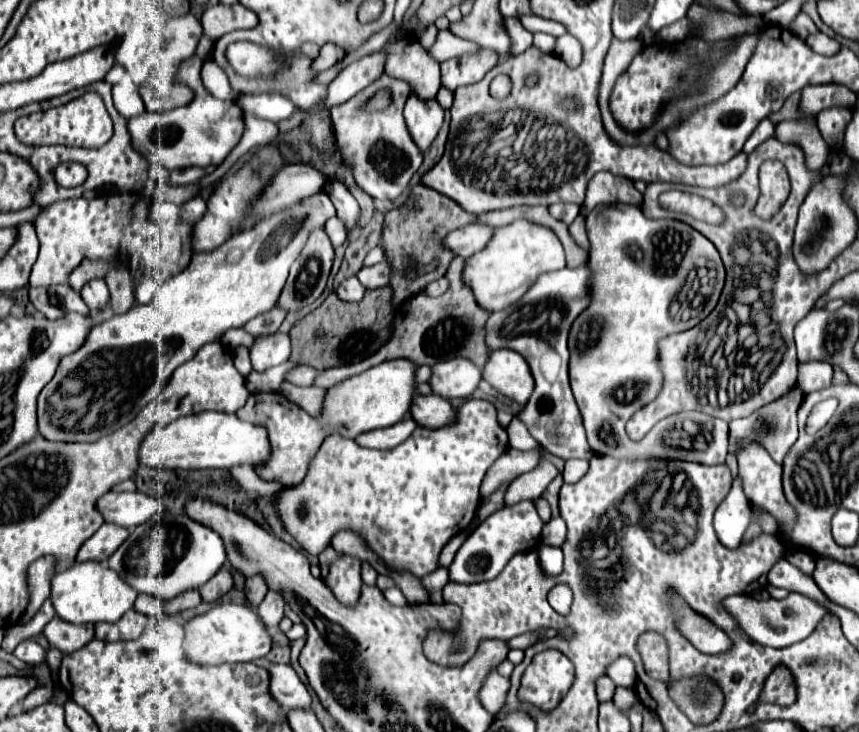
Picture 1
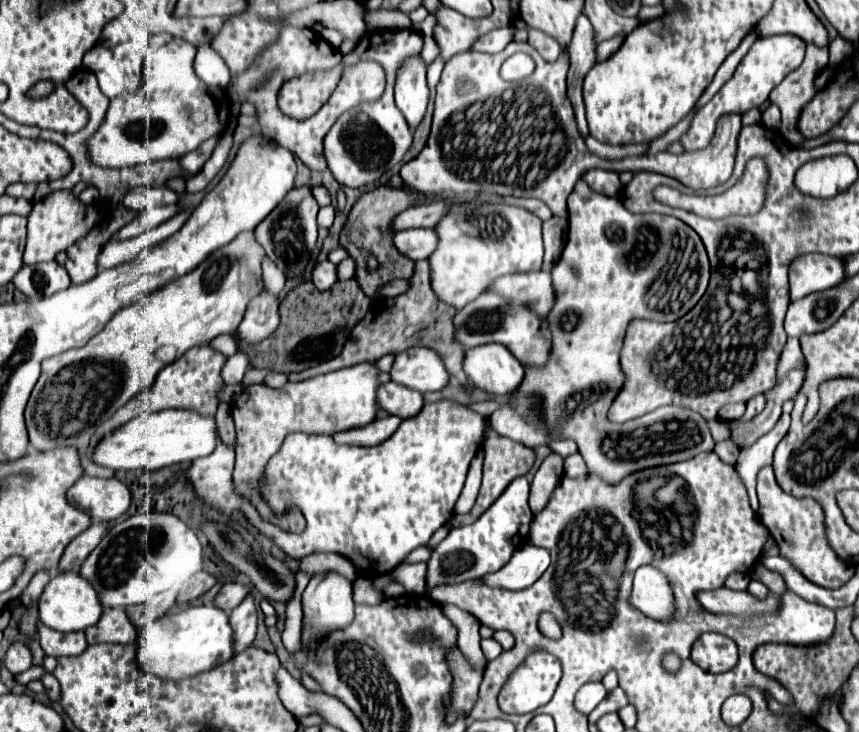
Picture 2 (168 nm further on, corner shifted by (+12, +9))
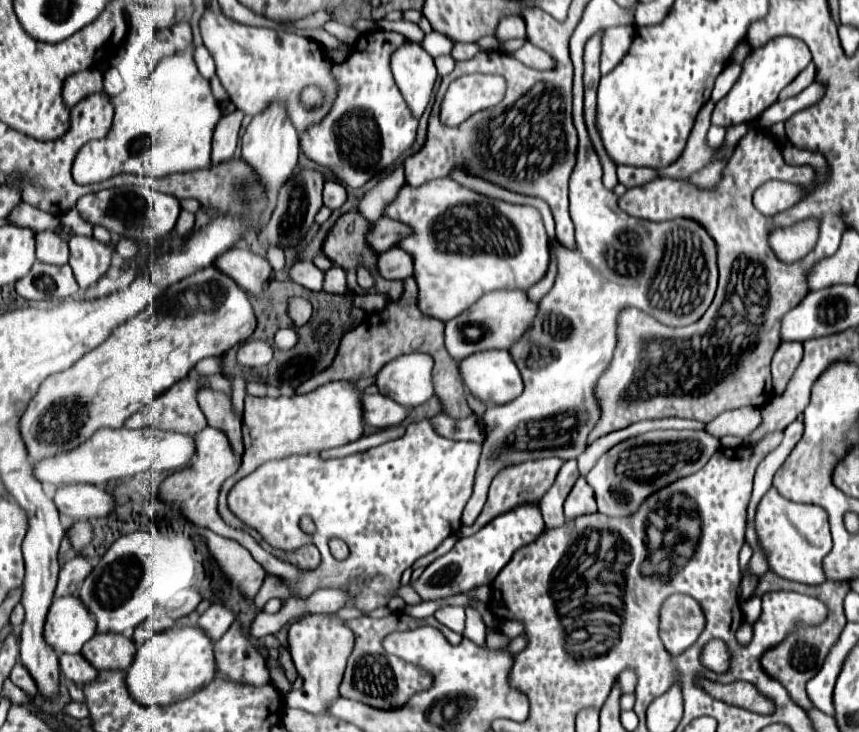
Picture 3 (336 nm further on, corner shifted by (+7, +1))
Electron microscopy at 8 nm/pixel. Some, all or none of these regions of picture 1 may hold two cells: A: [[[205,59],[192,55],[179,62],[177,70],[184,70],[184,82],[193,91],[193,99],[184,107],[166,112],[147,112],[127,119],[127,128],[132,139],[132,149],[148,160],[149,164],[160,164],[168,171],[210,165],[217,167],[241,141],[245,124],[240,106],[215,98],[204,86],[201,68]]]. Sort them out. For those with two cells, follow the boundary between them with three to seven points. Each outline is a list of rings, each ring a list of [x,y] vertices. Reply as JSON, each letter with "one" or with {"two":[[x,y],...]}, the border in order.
{"A":"one"}

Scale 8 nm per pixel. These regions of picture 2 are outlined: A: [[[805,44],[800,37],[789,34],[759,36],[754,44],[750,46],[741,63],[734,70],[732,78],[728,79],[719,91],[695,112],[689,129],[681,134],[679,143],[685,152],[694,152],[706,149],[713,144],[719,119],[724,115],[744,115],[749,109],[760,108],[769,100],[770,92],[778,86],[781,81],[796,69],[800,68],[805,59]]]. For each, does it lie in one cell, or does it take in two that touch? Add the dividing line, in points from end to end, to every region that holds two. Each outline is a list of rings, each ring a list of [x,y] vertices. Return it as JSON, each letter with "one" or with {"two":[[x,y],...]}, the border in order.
{"A":"one"}

